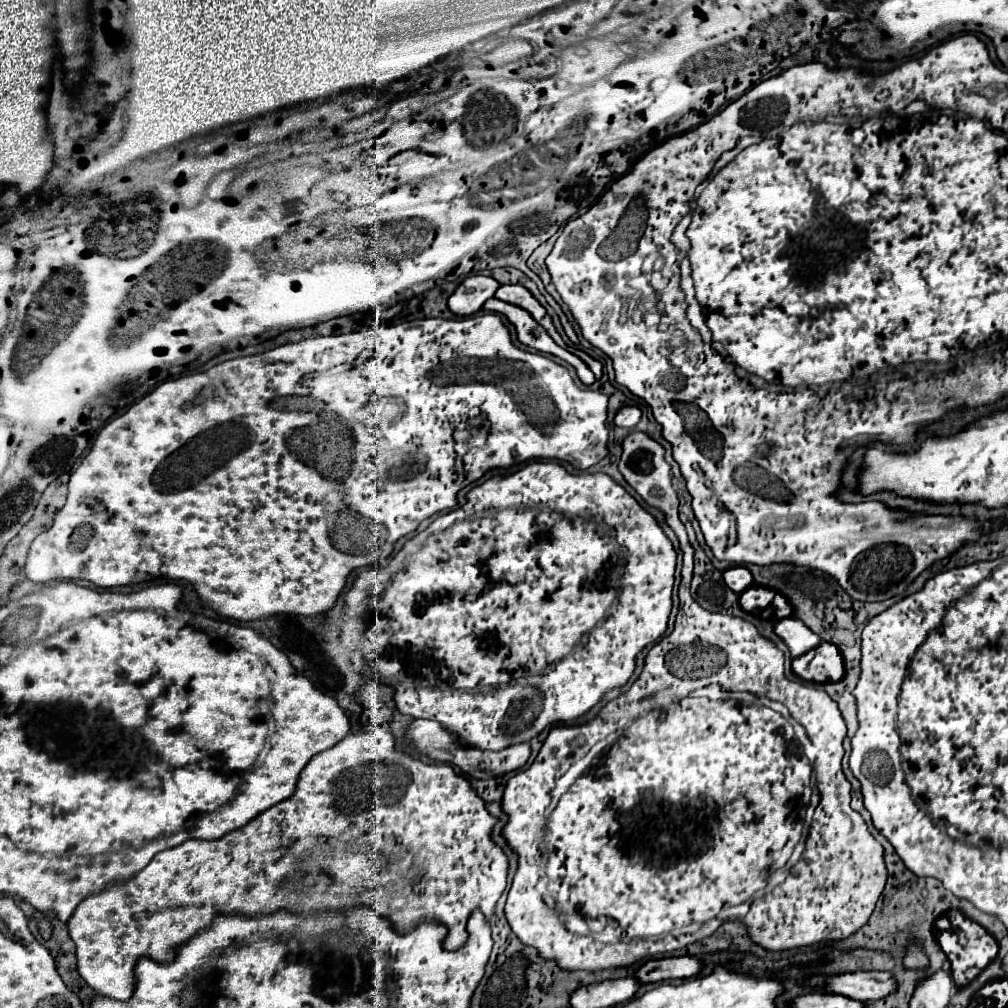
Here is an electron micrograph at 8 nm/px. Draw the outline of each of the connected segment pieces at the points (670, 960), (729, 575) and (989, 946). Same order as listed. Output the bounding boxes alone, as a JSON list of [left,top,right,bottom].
[[634,957,702,983],[722,567,752,593],[936,911,998,989]]

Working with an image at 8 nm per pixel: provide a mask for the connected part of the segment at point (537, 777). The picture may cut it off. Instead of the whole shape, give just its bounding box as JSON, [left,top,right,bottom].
[502,431,886,969]

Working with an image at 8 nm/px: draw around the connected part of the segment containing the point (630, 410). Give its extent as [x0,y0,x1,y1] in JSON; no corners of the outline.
[614,407,640,429]

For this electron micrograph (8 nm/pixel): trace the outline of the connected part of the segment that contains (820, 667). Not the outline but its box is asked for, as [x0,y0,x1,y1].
[792,641,844,683]

